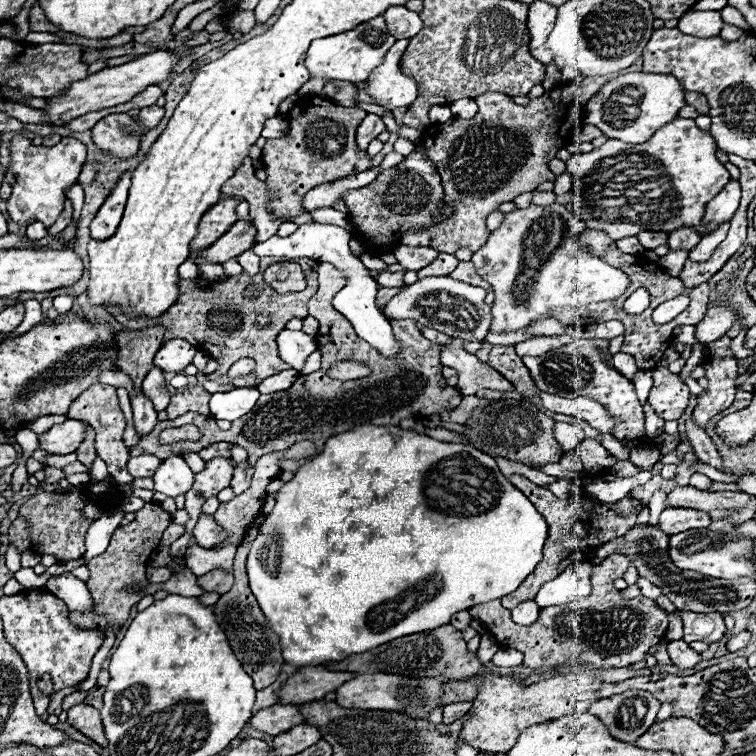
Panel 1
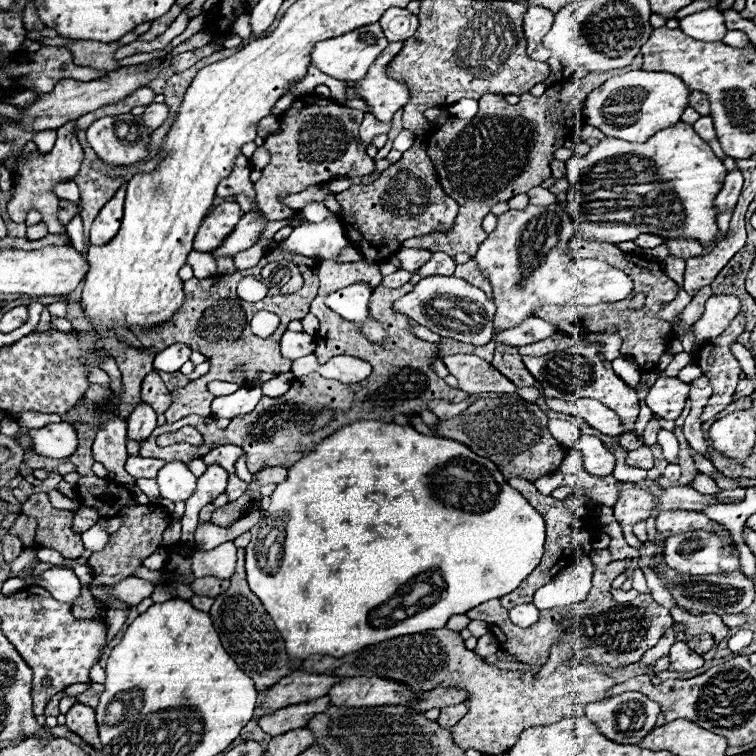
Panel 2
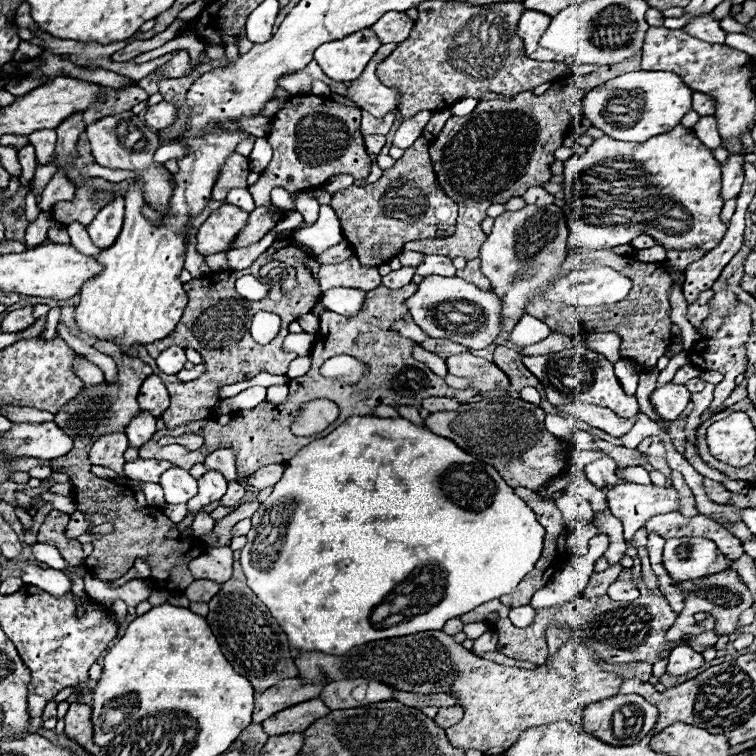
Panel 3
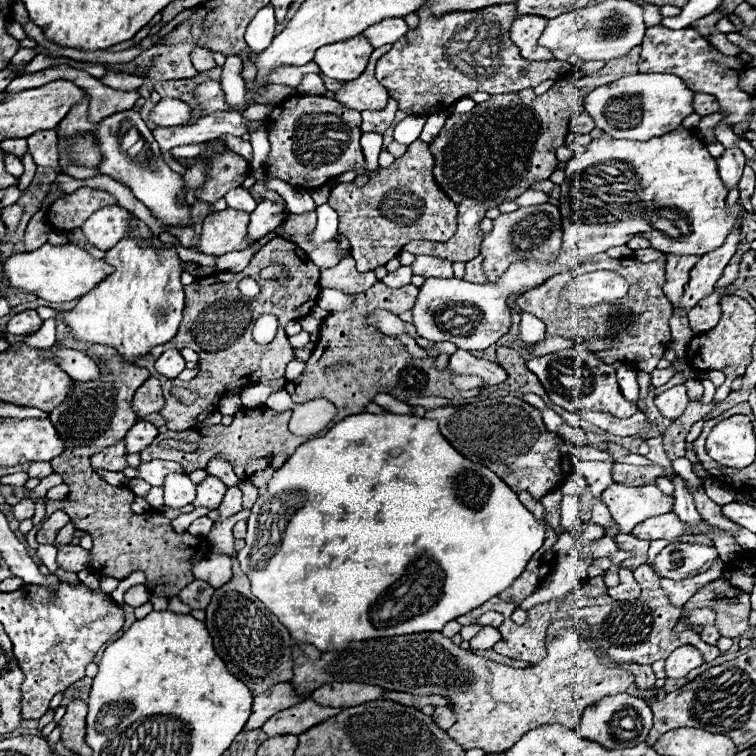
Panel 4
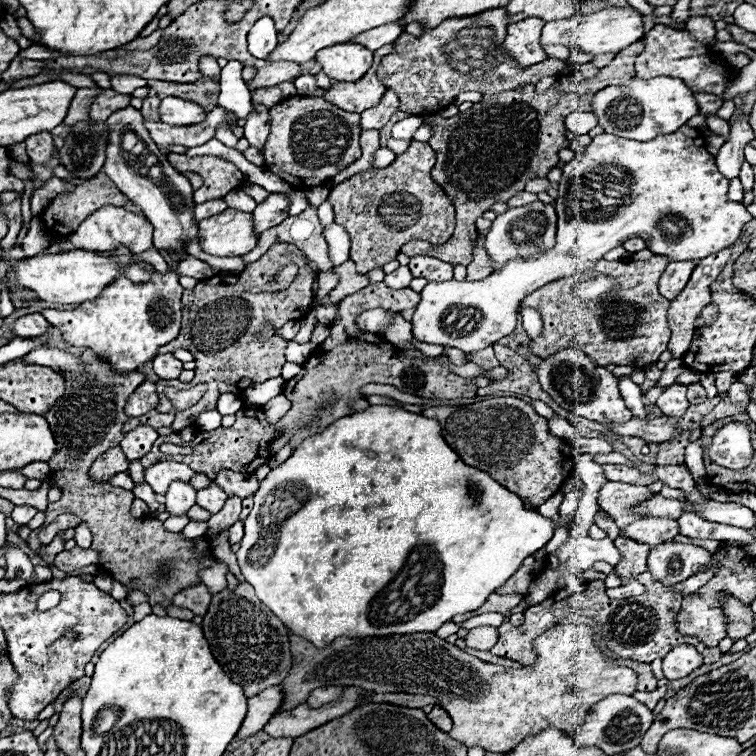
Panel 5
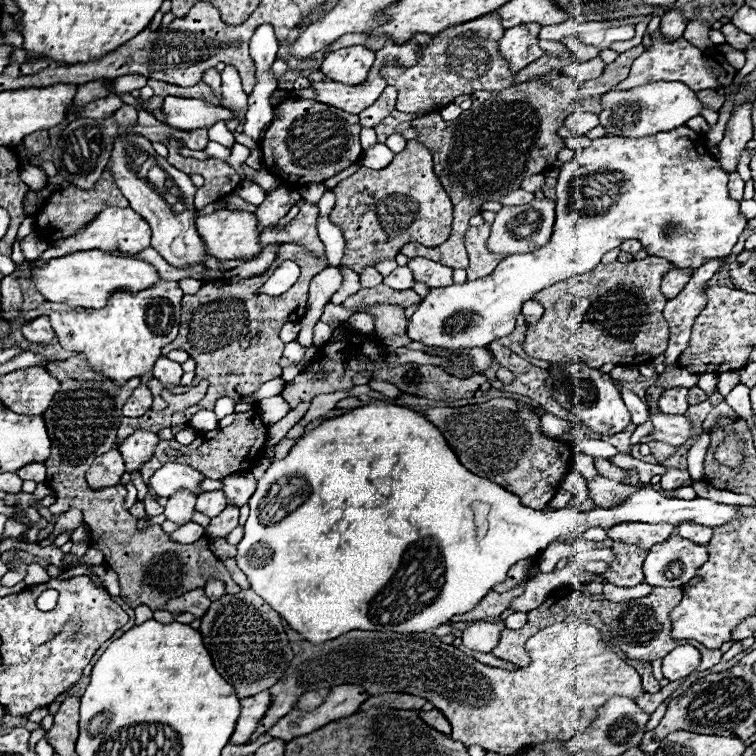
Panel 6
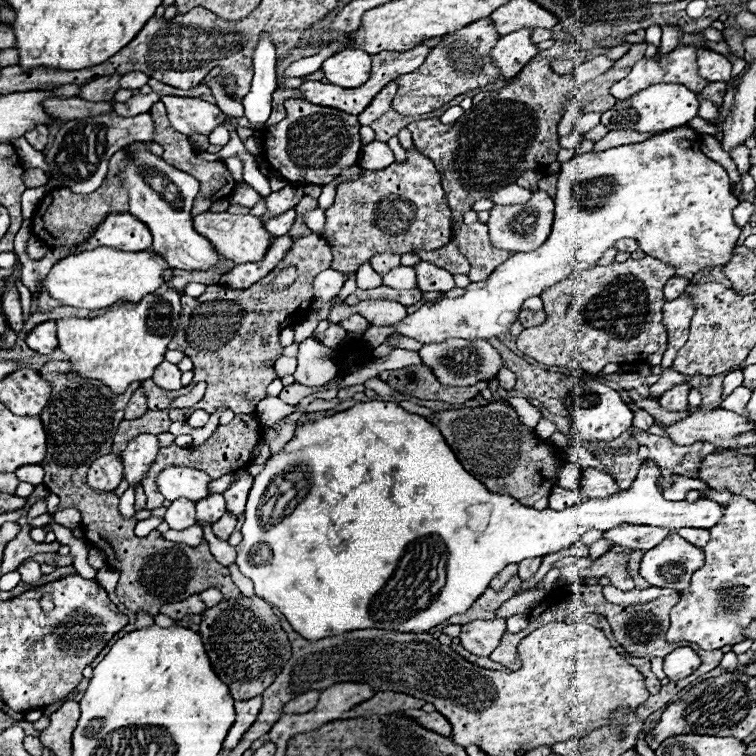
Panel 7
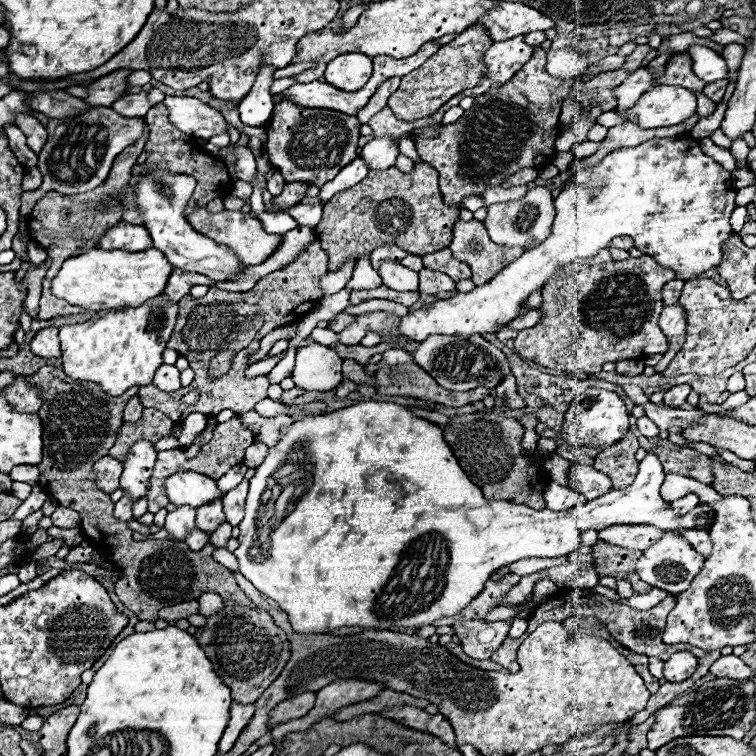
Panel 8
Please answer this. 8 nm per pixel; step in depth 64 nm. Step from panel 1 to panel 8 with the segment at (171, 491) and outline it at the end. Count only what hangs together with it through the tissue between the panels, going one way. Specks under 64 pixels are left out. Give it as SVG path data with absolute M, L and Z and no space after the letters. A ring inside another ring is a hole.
M176 506L172 512L168 512L164 528L176 540L184 540L194 528L194 516L196 516L194 508L190 508L190 506Z

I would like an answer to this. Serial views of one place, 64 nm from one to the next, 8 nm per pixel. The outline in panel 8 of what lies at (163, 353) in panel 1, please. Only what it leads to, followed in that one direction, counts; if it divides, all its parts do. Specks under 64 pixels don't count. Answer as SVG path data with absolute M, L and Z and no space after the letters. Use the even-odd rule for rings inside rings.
M162 364L154 374L154 386L164 392L174 392L180 388L180 370L172 364Z

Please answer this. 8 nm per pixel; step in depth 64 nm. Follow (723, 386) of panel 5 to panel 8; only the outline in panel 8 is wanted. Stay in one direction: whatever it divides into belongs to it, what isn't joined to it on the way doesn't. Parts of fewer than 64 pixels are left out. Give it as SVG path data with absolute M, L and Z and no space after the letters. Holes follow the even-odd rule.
M736 372L736 374L732 374L730 378L728 378L728 382L726 382L726 390L730 392L730 394L734 394L734 392L738 392L738 390L744 390L744 376L742 376L742 372Z

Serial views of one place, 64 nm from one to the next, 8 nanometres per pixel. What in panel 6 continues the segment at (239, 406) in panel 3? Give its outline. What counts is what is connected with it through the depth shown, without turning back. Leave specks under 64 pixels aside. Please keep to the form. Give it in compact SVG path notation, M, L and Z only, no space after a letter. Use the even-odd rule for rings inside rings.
M274 378L274 380L268 380L266 384L262 384L254 394L252 394L252 400L258 404L260 400L264 398L270 398L270 396L276 396L282 392L282 386L284 386L284 380L282 378Z

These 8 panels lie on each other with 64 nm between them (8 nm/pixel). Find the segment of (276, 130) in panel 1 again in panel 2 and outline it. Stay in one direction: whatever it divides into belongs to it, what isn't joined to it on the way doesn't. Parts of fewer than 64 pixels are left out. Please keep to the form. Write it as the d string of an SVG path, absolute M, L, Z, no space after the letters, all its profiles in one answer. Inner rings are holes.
M266 116L266 118L260 122L258 136L260 136L260 138L268 138L268 136L272 136L272 134L280 132L278 128L280 128L280 124L278 124L278 118L276 118L276 116Z

